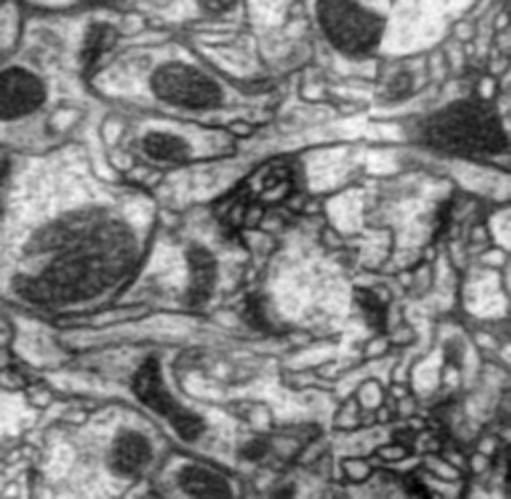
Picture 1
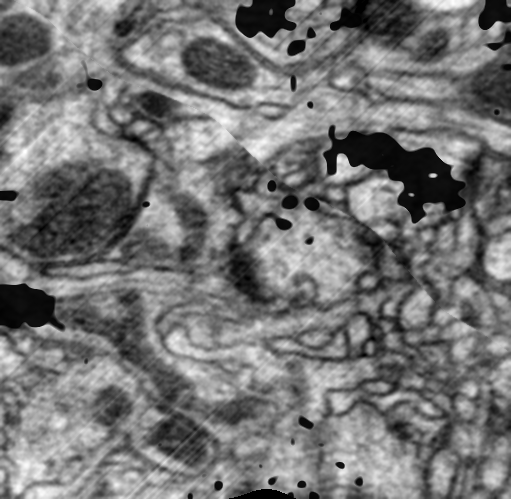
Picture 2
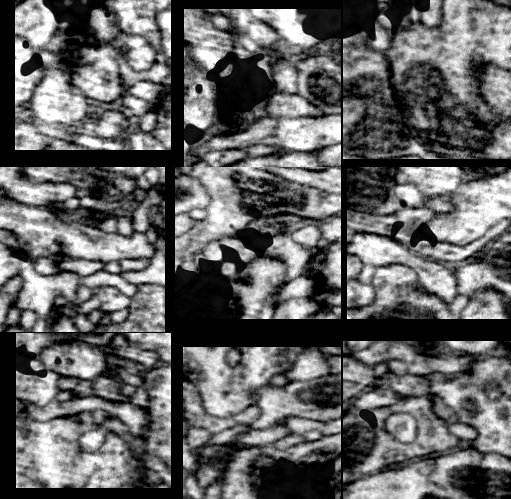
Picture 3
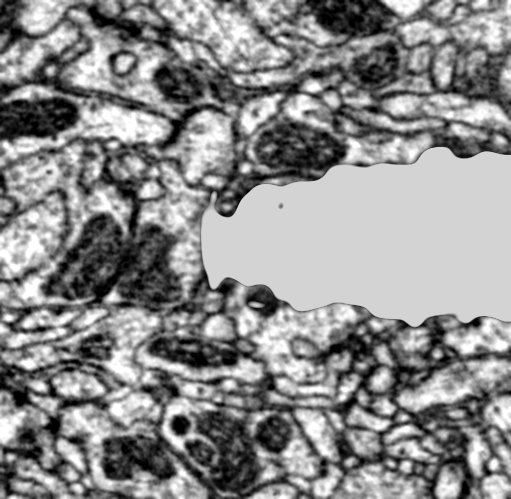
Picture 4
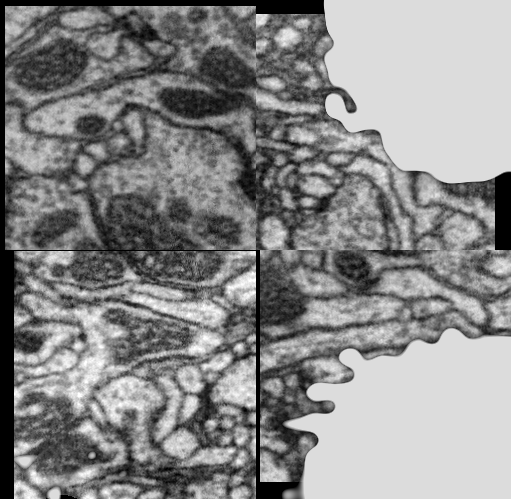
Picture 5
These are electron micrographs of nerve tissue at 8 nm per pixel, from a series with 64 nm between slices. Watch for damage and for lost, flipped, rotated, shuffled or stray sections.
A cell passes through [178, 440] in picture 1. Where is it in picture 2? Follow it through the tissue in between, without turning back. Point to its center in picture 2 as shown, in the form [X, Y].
[122, 323]

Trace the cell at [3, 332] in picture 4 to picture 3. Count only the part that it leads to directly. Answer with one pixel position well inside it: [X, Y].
[335, 181]

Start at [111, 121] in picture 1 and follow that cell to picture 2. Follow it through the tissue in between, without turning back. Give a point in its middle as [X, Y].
[111, 87]

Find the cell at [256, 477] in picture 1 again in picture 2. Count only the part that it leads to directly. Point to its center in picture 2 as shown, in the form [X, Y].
[250, 446]

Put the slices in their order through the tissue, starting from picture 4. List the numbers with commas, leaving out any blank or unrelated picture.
4, 3, 5, 2, 1

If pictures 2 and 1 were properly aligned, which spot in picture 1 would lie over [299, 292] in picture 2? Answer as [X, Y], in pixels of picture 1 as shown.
[312, 326]

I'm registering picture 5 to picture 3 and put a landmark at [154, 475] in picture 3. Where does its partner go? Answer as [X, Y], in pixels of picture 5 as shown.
[25, 277]

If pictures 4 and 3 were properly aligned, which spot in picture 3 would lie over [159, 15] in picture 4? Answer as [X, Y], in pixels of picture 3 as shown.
[368, 378]

